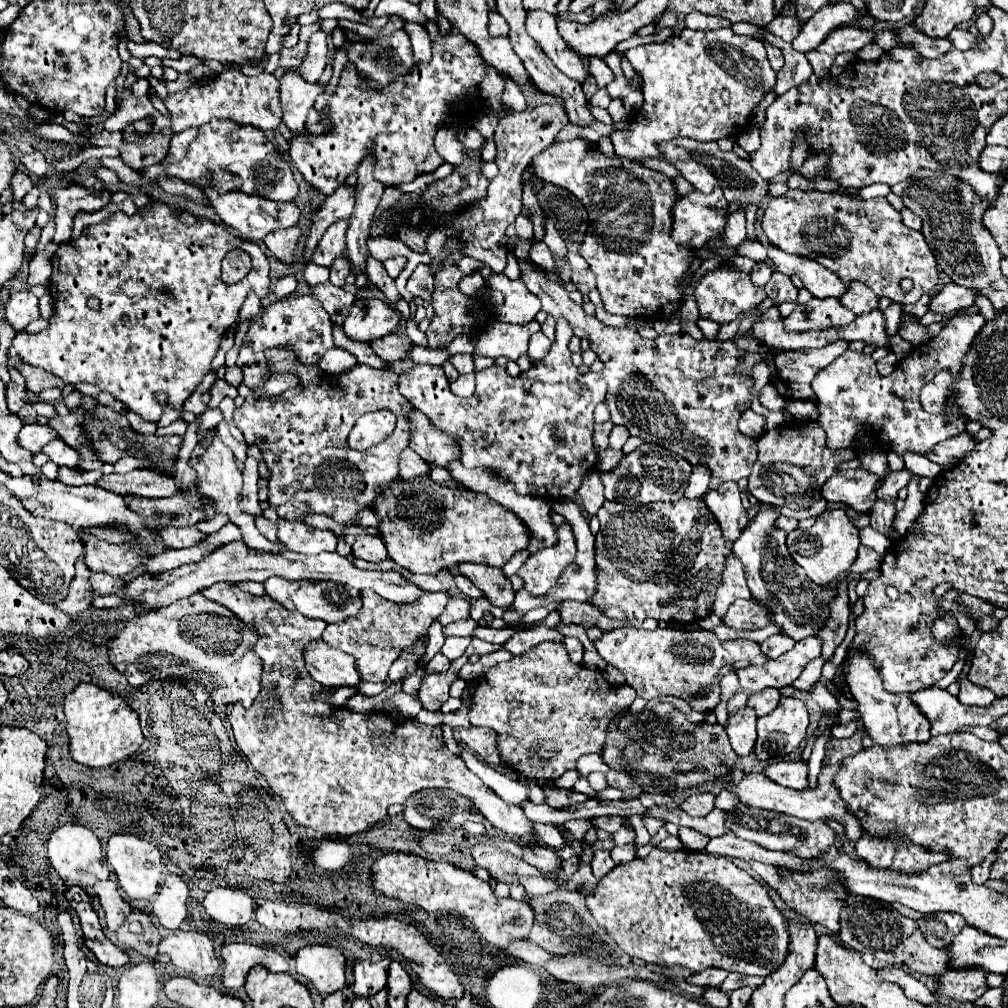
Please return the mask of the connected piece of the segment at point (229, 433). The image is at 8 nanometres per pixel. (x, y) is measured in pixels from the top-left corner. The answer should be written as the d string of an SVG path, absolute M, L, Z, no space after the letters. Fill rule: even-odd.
M222 420L222 422L216 426L216 430L218 430L220 440L234 452L236 460L238 460L238 462L244 462L244 460L246 460L246 448L248 448L248 444L246 444L242 432L236 428L236 424Z

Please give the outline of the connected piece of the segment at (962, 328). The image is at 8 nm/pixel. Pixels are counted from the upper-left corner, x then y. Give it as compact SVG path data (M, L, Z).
M980 314L950 320L950 324L944 326L936 338L914 348L904 358L904 370L896 366L890 376L878 374L872 356L852 350L846 350L832 364L822 368L816 374L816 380L812 380L812 390L816 392L820 410L818 424L828 434L828 448L840 450L844 446L854 446L854 436L864 432L900 456L906 450L924 454L938 442L964 432L966 420L956 416L932 416L924 412L920 404L920 388L930 382L940 370L948 370L952 376L960 374L962 358L966 356L984 322L986 320Z

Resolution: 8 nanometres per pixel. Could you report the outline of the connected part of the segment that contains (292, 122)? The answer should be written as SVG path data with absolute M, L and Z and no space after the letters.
M288 68L288 72L280 78L280 108L282 122L288 126L290 132L306 134L306 112L312 110L316 96L322 92L324 86L310 84L302 78L298 68Z

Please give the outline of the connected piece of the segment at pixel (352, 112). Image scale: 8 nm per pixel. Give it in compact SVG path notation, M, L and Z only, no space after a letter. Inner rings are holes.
M450 26L448 36L436 36L432 40L432 60L430 62L416 62L412 72L408 76L390 80L390 84L386 88L370 88L364 78L358 74L356 66L352 62L346 62L344 72L340 76L340 84L334 92L334 96L328 100L328 106L322 110L322 114L328 116L330 120L330 130L314 136L308 134L308 140L300 140L300 136L292 138L290 142L290 156L294 166L300 170L300 174L306 178L306 182L314 188L318 188L320 192L324 192L326 196L334 192L334 188L342 186L344 180L350 174L356 174L362 158L366 156L366 152L374 152L376 156L376 180L382 182L384 186L392 186L392 184L400 184L400 182L412 182L422 174L432 174L440 164L440 158L434 150L434 136L438 132L438 128L442 126L442 116L444 114L454 114L456 116L456 108L478 108L478 104L482 104L482 94L480 94L480 82L484 78L486 66L482 62L482 56L478 54L476 46L460 32L456 32L456 28ZM444 52L452 54L452 60L446 62L442 58Z

